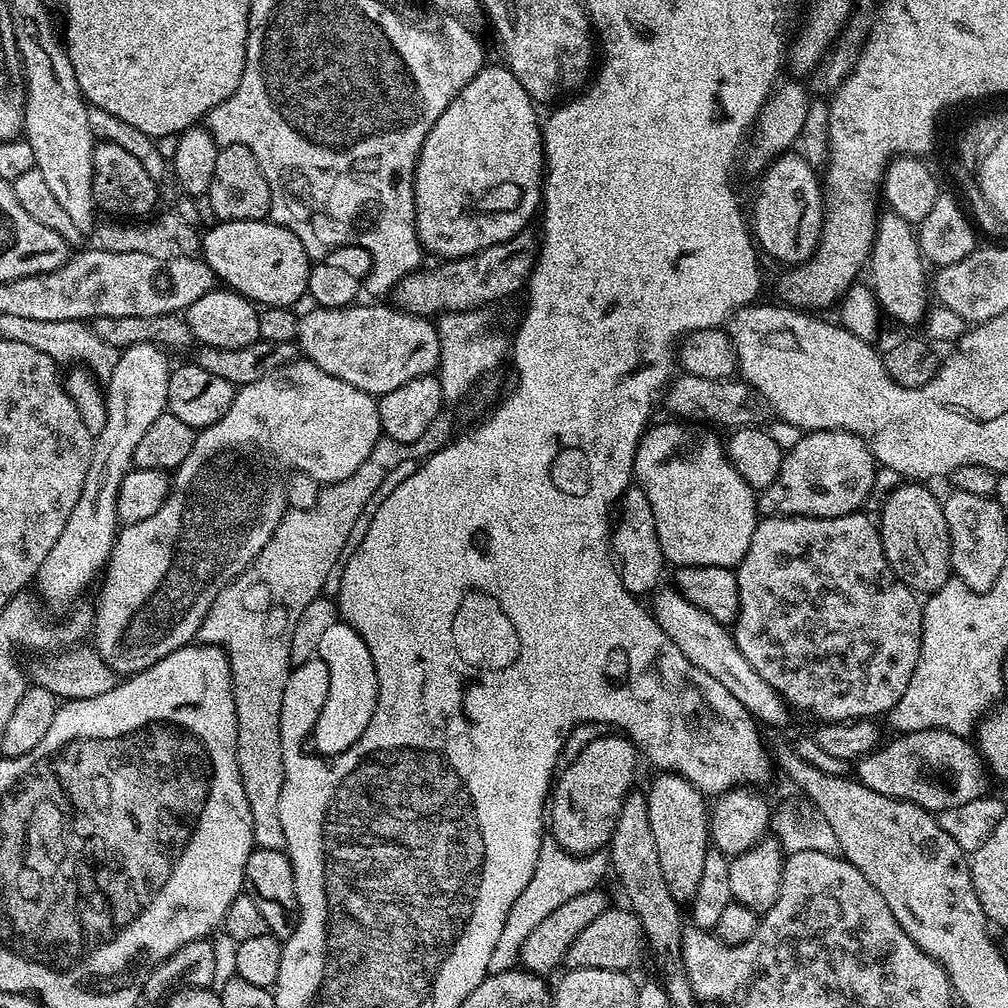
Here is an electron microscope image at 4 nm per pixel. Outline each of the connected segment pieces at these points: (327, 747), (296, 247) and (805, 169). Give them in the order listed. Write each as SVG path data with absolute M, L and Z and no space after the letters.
M336 621L325 631L316 653L317 659L327 666L330 686L327 687L327 700L323 703L310 738L312 746L315 746L313 749L319 755L331 758L344 753L365 733L377 709L380 683L369 647L362 641L361 635L344 621Z
M271 219L226 220L213 225L213 228L208 233L205 231L202 236L202 259L208 263L221 285L246 297L257 306L286 308L296 306L300 299L305 299L310 257L304 249L304 243L289 228L273 224Z
M789 150L783 156L777 156L764 169L758 183L760 189L756 192L756 205L752 208L752 216L750 212L750 231L759 251L765 257L773 256L778 263L784 264L783 266L806 263L816 253L816 248L820 244L820 231L824 225L824 193L817 169Z

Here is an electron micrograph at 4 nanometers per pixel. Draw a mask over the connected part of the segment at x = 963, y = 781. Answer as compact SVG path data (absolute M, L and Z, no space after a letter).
M931 728L905 732L895 738L897 740L890 741L888 745L885 743L855 761L855 779L870 790L895 800L917 804L933 814L989 795L988 766L969 737L959 736L950 730Z

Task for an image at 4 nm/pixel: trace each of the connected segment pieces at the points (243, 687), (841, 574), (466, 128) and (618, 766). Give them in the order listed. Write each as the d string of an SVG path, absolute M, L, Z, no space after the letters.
M381 435L380 440L374 446L374 450L370 450L370 456L366 458L366 462L362 462L362 466L358 466L358 470L354 470L354 474L350 478L344 479L340 483L325 485L319 494L318 502L311 510L289 509L285 513L282 522L271 536L270 542L256 556L253 564L237 576L236 579L223 588L218 594L218 598L214 598L214 602L210 606L210 610L206 614L206 618L200 624L198 633L199 643L216 644L222 651L228 655L230 662L230 670L232 671L232 693L234 694L234 702L236 703L236 721L238 722L238 742L236 743L236 761L238 762L238 770L242 778L242 790L246 794L246 802L250 802L250 818L254 826L254 842L256 847L265 848L266 850L278 850L283 852L286 849L286 834L282 830L282 817L278 814L278 798L282 798L282 782L284 781L284 763L282 762L282 734L280 733L280 715L282 714L282 690L286 690L286 682L288 681L288 673L290 671L290 638L294 634L294 622L298 622L298 614L302 614L306 610L306 606L321 595L322 587L325 586L334 566L339 565L346 544L346 539L350 530L354 527L354 522L358 521L359 515L363 512L366 502L369 502L370 496L374 494L378 486L385 481L390 470L394 470L394 466L398 466L403 460L413 459L418 450L416 444L399 444L396 440L392 440L386 435Z
M863 511L851 512L845 516L822 518L821 516L766 516L756 521L754 538L750 538L750 550L746 558L737 564L734 571L738 582L740 609L734 621L734 635L738 650L746 654L746 662L754 666L779 696L789 705L797 704L808 712L813 712L820 722L851 722L865 718L880 718L892 711L892 707L906 694L914 666L918 662L920 643L922 642L922 604L917 593L907 588L894 574L882 550L882 538L877 521L864 516Z
M485 63L480 72L474 74L470 82L457 96L442 110L442 114L422 142L420 157L416 159L416 177L414 186L414 206L416 207L416 237L420 239L421 249L425 253L433 252L436 258L455 258L457 256L475 256L477 252L486 250L495 244L506 242L514 238L518 233L529 227L528 219L537 215L542 203L542 185L544 183L544 137L542 135L542 124L536 121L536 108L532 96L522 90L522 82L514 78L514 74L503 63Z
M609 734L590 742L576 760L569 760L563 765L564 773L562 768L550 792L550 836L558 842L558 846L575 856L586 856L603 849L611 841L624 797L633 791L635 785L632 783L636 780L636 760L638 749L627 736Z

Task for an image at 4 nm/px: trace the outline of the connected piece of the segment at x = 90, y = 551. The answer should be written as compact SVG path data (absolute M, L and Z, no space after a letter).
M135 344L134 346L130 346L129 348L123 349L123 351L120 352L120 357L118 358L118 366L114 366L114 374L110 374L110 378L108 379L108 381L106 381L106 391L104 394L104 405L106 406L106 426L102 426L102 430L95 437L94 443L92 445L92 457L90 458L90 470L86 470L86 482L82 482L82 495L80 495L80 497L78 498L78 506L74 506L74 510L70 510L70 519L68 519L66 521L66 526L62 530L62 535L58 537L58 542L54 542L54 550L50 550L50 554L46 554L46 562L42 562L42 566L38 570L38 574L36 575L36 579L34 581L34 588L37 588L37 590L35 589L35 591L38 593L39 599L41 601L43 601L43 603L45 605L48 605L48 604L72 604L72 603L73 603L72 605L75 605L77 603L77 601L75 602L75 600L78 599L79 596L83 594L84 587L86 587L87 584L90 583L91 580L95 578L95 576L97 579L98 573L108 563L108 555L110 555L110 553L112 553L112 544L116 540L116 533L118 531L118 521L116 519L116 503L118 502L118 486L122 486L122 478L133 467L132 459L134 458L134 450L138 447L138 442L140 441L140 439L146 435L146 429L148 429L149 426L151 426L151 424L153 424L153 422L156 421L157 418L159 416L161 416L161 414L163 414L164 411L168 407L168 373L170 371L170 363L168 364L168 360L166 357L164 357L164 355L166 355L165 349L163 347L157 346L155 344Z

